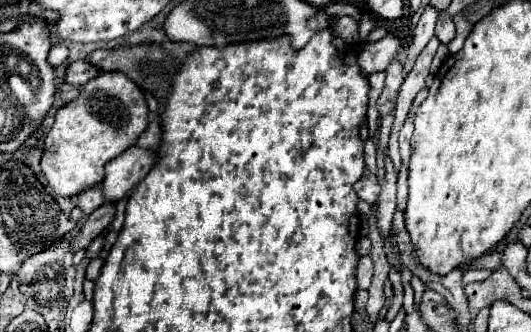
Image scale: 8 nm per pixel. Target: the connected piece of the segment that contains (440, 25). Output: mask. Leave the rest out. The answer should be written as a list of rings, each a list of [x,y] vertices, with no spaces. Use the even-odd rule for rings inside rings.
[[[441,16],[435,26],[435,36],[441,44],[449,44],[455,38],[455,22],[449,16]]]

